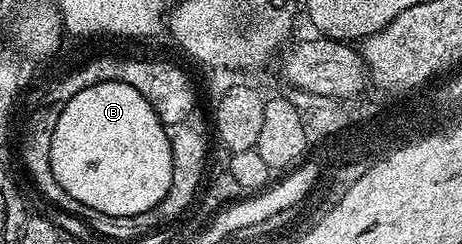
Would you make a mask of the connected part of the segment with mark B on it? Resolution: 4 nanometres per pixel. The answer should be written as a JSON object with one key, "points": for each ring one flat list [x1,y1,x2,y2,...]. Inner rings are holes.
{"points":[[109,80,80,90,64,104,52,134,51,168,56,182,77,202,119,218,138,216,141,212,153,213,168,194,172,166,168,134,164,134,160,118,140,90,132,90,132,86,124,82]]}

